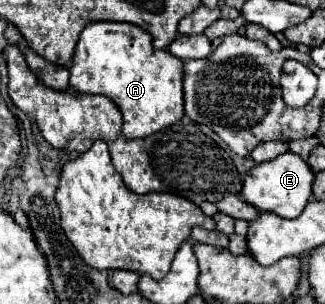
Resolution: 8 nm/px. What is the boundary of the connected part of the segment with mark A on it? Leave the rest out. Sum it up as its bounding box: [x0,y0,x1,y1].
[69,23,211,139]

